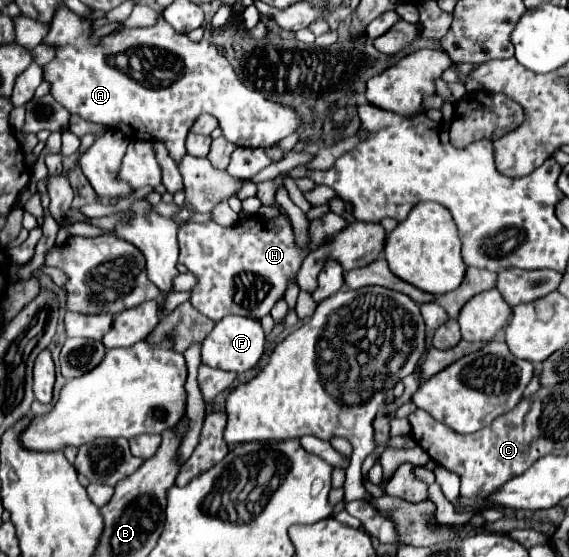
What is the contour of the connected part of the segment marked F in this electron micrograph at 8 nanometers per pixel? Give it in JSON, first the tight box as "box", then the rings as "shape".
{"box":[202,315,266,373],"shape":[[[226,315],[222,321],[218,321],[214,325],[212,333],[202,343],[202,365],[216,367],[222,371],[246,373],[262,357],[264,341],[266,341],[266,337],[264,337],[264,331],[258,321],[248,319],[248,317],[238,317],[238,315]]]}

